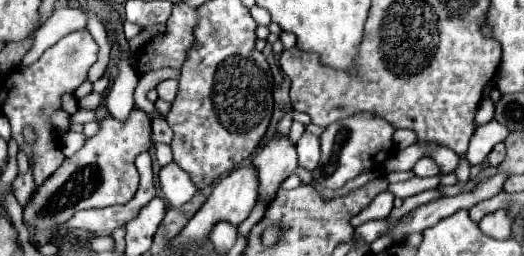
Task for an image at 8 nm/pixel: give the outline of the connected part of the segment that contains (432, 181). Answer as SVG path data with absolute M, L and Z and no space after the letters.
M442 174L427 178L412 178L412 180L408 180L408 182L390 184L388 191L391 191L395 197L407 198L421 191L437 188L440 185L441 178Z

